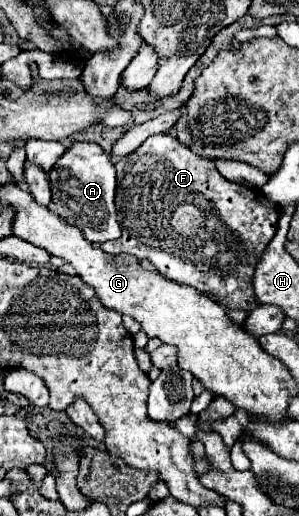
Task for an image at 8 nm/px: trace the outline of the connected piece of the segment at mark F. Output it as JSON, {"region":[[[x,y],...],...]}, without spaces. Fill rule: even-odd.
{"region":[[[159,133],[145,143],[141,143],[133,153],[125,159],[115,163],[117,169],[117,221],[121,223],[121,239],[113,239],[101,245],[103,251],[117,255],[117,253],[131,253],[137,259],[149,259],[157,271],[173,281],[191,285],[207,295],[213,295],[229,309],[245,309],[253,311],[259,301],[255,299],[253,291],[253,275],[255,265],[259,263],[263,251],[273,239],[279,223],[279,209],[277,205],[269,203],[259,189],[245,187],[225,179],[213,159],[203,159],[201,155],[193,155],[189,147],[177,143],[171,133]],[[229,281],[237,281],[237,289],[221,289],[229,285]]]}

